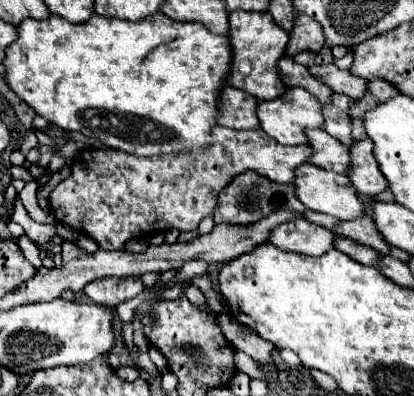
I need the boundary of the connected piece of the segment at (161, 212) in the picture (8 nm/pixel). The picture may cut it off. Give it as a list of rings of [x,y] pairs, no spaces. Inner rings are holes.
[[[215,125],[211,129],[213,145],[207,145],[205,149],[193,149],[179,155],[157,155],[157,157],[135,157],[129,153],[123,153],[113,147],[105,149],[89,149],[83,153],[83,157],[75,159],[71,163],[71,175],[63,179],[53,191],[51,191],[51,209],[59,223],[69,225],[75,231],[85,231],[99,249],[125,249],[125,243],[131,239],[141,239],[149,231],[193,231],[197,229],[199,221],[207,215],[213,215],[219,193],[229,185],[229,181],[235,175],[241,175],[245,171],[255,171],[263,177],[269,177],[277,183],[289,183],[293,181],[293,169],[301,163],[309,161],[311,147],[309,145],[297,145],[297,147],[285,147],[277,141],[273,141],[265,131],[261,129],[249,129],[249,131],[237,131],[229,127]]]

